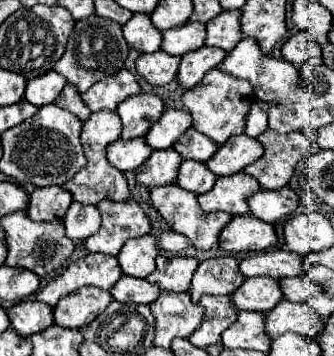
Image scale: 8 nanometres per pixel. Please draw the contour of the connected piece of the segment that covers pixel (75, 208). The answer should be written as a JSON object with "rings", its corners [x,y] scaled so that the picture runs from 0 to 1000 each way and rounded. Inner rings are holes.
{"rings":[[[222,565],[186,626],[198,632],[198,660],[216,677],[246,677],[269,666],[287,638],[299,638],[299,598],[281,576],[246,576]]]}

